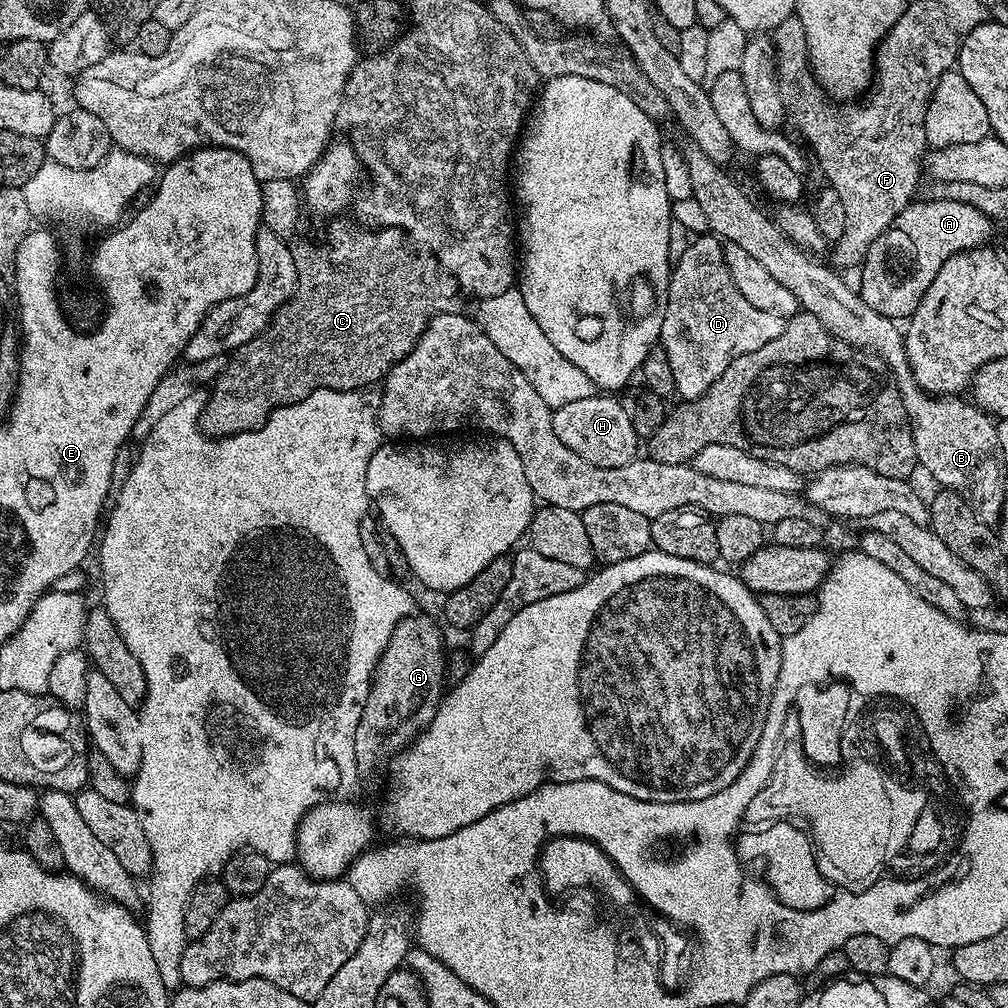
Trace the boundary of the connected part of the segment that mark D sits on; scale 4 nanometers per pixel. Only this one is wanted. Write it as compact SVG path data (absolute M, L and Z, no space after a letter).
M700 234L689 240L692 241L681 250L677 260L675 257L670 268L658 341L674 374L676 396L681 401L702 396L734 358L742 358L742 354L774 342L782 334L785 322L785 317L758 310L758 306L750 306L742 298L728 273L724 244L719 236Z

